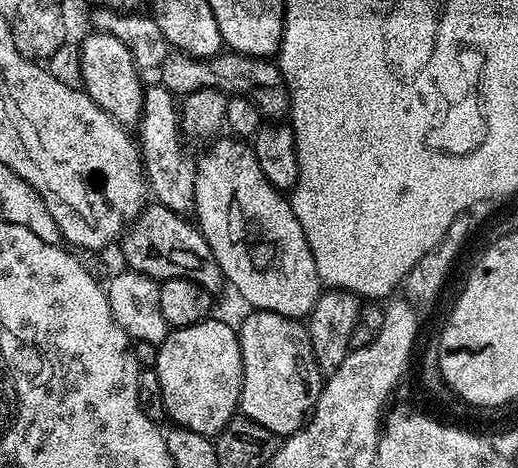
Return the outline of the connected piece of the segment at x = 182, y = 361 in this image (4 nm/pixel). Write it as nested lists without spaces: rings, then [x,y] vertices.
[[[209,318],[194,326],[171,329],[158,347],[154,374],[160,379],[163,411],[172,415],[171,423],[207,437],[219,436],[240,406],[244,367],[237,329],[224,320]]]

